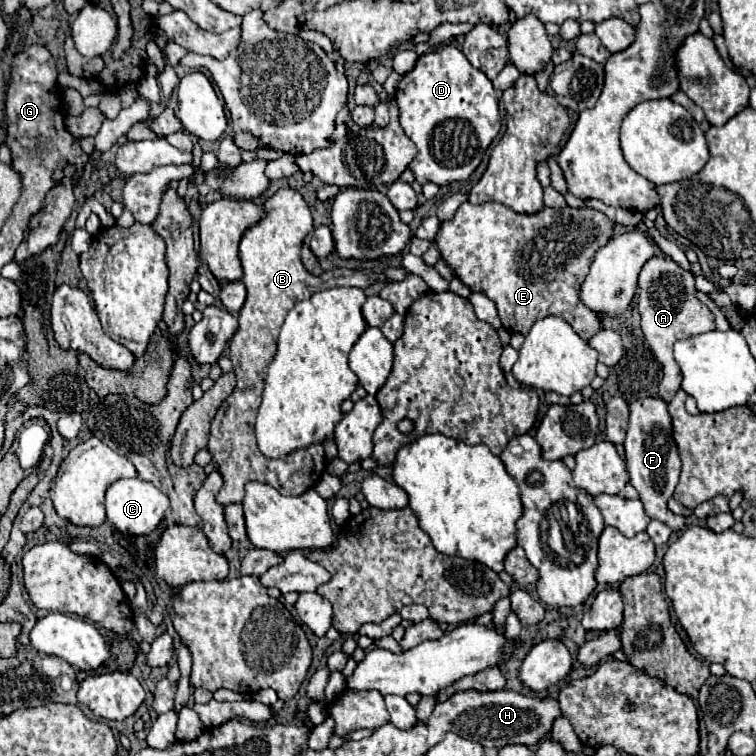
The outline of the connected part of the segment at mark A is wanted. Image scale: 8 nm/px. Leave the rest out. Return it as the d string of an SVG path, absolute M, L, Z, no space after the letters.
M664 256L650 258L638 278L638 312L642 318L642 332L648 340L652 352L664 366L664 380L658 386L658 396L664 402L670 402L680 388L682 376L678 374L678 364L672 356L672 346L680 338L688 338L690 334L702 334L714 330L714 314L712 310L694 296L694 276L682 270L674 260Z

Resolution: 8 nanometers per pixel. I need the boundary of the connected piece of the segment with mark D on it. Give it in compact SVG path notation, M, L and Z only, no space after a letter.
M442 46L436 52L422 54L416 66L402 76L394 98L400 110L400 126L404 128L406 136L414 142L418 150L416 158L410 162L410 170L414 172L414 178L420 184L434 182L438 186L446 186L452 182L468 180L470 174L482 162L486 148L498 136L502 126L498 112L498 98L492 82L486 78L486 74L474 68L456 46Z

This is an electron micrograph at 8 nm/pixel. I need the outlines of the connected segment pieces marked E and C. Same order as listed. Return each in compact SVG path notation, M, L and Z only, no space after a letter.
M464 202L452 220L440 224L436 240L442 258L456 270L456 276L470 286L470 290L484 290L486 296L496 302L498 316L510 334L528 334L536 320L558 316L566 320L582 340L590 340L600 330L600 322L592 310L582 306L578 298L578 282L582 282L582 278L588 274L596 250L610 240L612 228L614 224L602 212L592 208L544 208L538 214L526 216L516 214L498 202Z
M140 478L116 480L106 490L106 516L124 534L140 536L152 532L164 518L166 508L168 508L168 496L162 490L158 490L152 482Z

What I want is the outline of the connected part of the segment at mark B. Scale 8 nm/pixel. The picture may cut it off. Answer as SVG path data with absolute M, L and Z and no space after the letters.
M280 188L272 198L264 202L264 218L258 220L254 226L250 226L240 240L240 260L244 268L242 282L248 288L248 296L238 314L238 330L228 344L228 358L234 364L238 384L234 392L218 408L212 420L208 444L208 450L212 452L214 462L224 478L224 486L216 494L218 504L242 502L244 486L250 480L270 484L280 494L286 496L300 496L308 488L314 488L324 474L326 460L324 448L320 444L310 446L306 450L296 450L294 454L290 454L290 458L284 460L268 460L260 454L254 438L254 414L258 412L262 400L266 368L276 354L278 330L282 328L286 314L296 306L296 302L310 298L314 294L314 288L316 290L324 286L366 288L374 280L386 278L394 282L404 278L402 268L386 268L386 272L378 276L372 272L352 272L342 268L338 272L324 272L322 276L308 274L302 264L300 250L310 230L312 230L312 214L302 194L294 188Z

